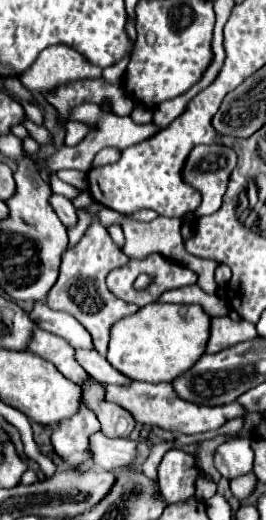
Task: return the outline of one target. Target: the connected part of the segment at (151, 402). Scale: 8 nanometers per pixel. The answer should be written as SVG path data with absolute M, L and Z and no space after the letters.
M129 382L129 386L113 386L113 384L101 384L105 390L105 400L115 402L123 410L127 410L139 424L143 426L159 426L163 430L169 430L173 434L201 434L219 430L225 422L233 418L245 416L245 410L231 402L229 406L197 406L181 400L171 384L149 384L149 382Z

